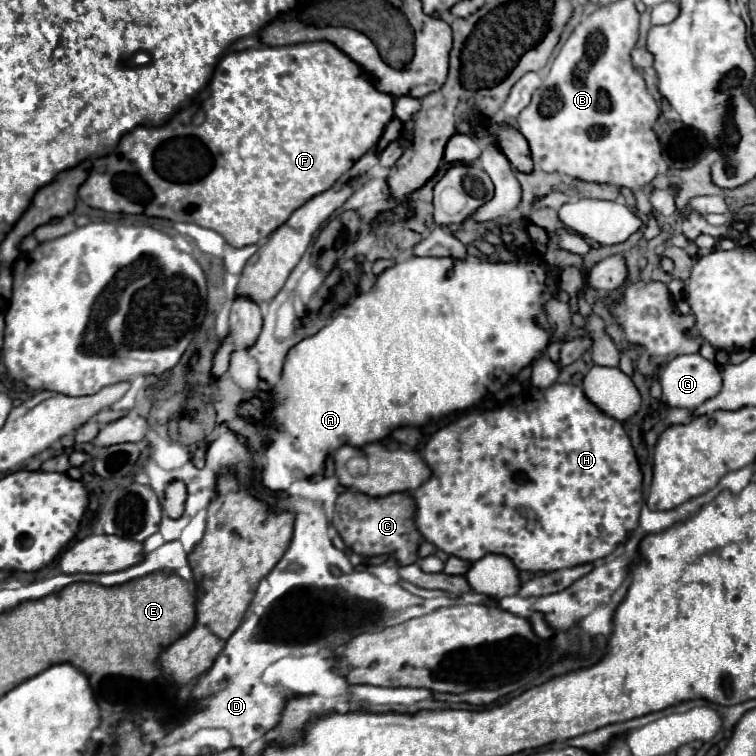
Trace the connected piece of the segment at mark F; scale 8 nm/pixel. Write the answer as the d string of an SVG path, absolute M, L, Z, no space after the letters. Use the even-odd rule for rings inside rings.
M328 41L298 43L298 45L286 45L286 47L258 47L258 49L228 53L216 65L208 87L194 97L194 101L188 109L178 111L162 127L136 127L132 133L124 135L120 145L108 157L100 159L100 165L90 171L88 179L84 181L84 185L78 191L78 197L90 207L110 211L110 213L136 213L136 215L148 215L148 217L162 217L162 219L170 219L170 221L196 223L200 227L218 231L234 247L246 247L246 245L258 243L260 239L266 239L304 201L308 201L316 193L330 189L340 179L340 175L344 175L354 165L354 161L358 157L362 157L368 149L372 149L372 145L378 143L378 139L382 137L384 127L392 119L392 115L394 115L392 97L376 91L372 87L372 83L366 79L366 75L360 71L360 67Z

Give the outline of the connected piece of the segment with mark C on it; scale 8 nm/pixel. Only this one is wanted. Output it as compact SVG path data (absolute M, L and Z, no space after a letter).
M346 491L336 499L334 511L334 527L338 529L340 537L344 539L346 547L354 553L374 557L374 555L394 555L400 565L410 565L418 561L418 545L420 533L414 525L414 511L416 505L410 493L390 493L386 497L370 497L360 491Z

